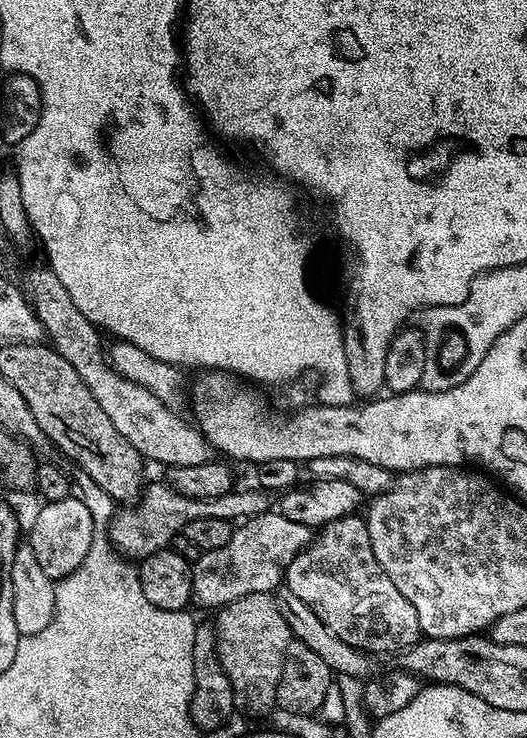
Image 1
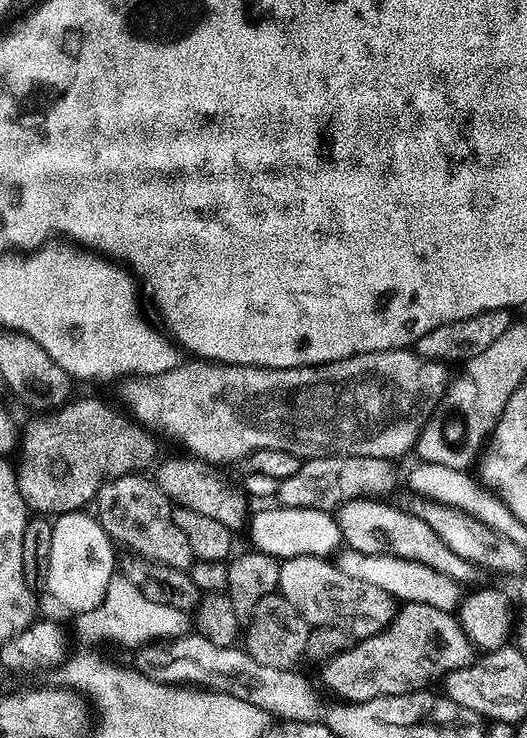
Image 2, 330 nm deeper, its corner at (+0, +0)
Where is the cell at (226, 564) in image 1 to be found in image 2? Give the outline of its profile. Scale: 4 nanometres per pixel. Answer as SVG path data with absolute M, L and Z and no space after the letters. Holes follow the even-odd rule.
M344 546L339 549L334 563L338 570L342 570L342 574L366 582L369 586L378 586L378 590L386 590L386 594L390 594L397 602L425 604L434 606L434 610L450 613L455 613L460 607L462 585L459 581L452 580L446 574L440 574L438 570L432 570L422 562L410 562L406 558L386 554L362 554L362 550Z

